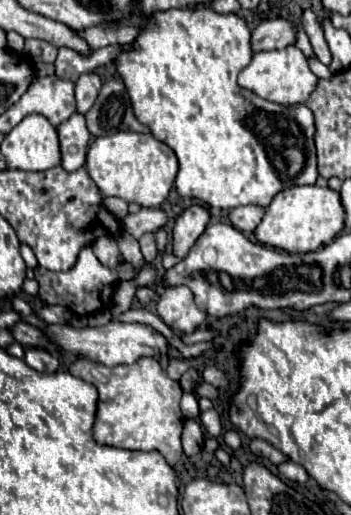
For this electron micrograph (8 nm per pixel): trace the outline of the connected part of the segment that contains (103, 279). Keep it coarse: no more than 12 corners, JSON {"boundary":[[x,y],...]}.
{"boundary":[[92,249],[72,269],[36,267],[42,303],[78,315],[104,309],[120,281],[124,261],[102,267]]}

